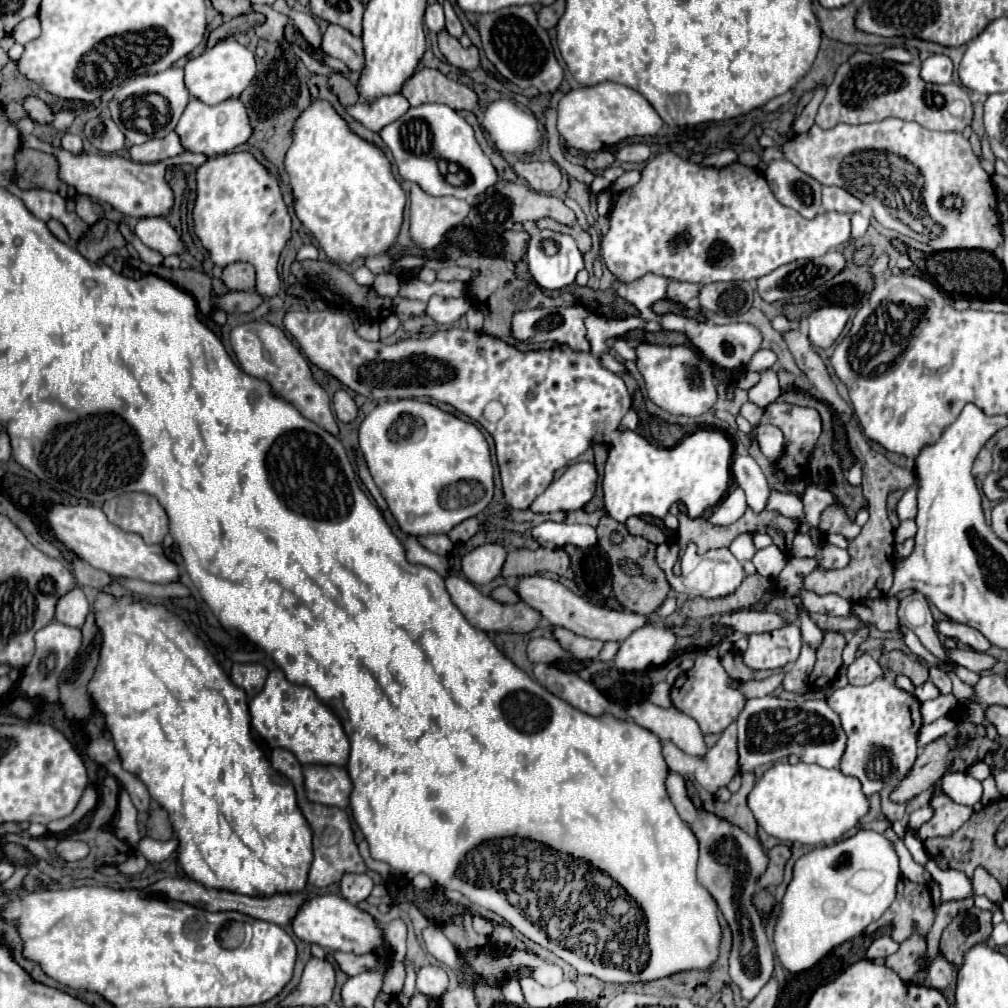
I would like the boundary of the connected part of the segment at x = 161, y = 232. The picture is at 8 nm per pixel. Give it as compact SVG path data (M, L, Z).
M142 218L134 226L134 234L148 246L150 250L160 252L162 256L180 256L186 250L186 244L176 234L176 230L164 218Z

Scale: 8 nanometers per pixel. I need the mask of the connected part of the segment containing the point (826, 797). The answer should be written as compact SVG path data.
M778 762L774 768L770 768L754 786L754 790L748 796L748 806L754 812L754 818L760 828L764 828L770 836L782 840L782 842L800 842L806 846L818 846L818 844L832 844L838 842L848 830L858 826L858 820L864 818L870 810L868 796L862 792L860 780L854 776L844 776L838 768L822 768L818 764L788 764Z

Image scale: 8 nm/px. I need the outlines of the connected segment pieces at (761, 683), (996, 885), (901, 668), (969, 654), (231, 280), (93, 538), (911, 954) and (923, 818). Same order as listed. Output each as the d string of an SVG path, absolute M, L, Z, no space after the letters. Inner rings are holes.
M784 672L772 674L772 676L768 676L768 678L764 678L764 680L748 680L748 682L740 684L742 696L744 696L744 698L768 696L768 694L772 694L772 692L782 684L782 678L784 678Z
M976 868L976 872L974 872L974 894L982 894L996 904L1000 904L1004 900L1000 882L994 876L990 876L984 868Z
M900 650L884 652L882 658L880 658L880 666L882 666L884 670L890 668L890 670L894 670L894 672L898 672L898 674L908 676L914 686L920 686L920 684L924 684L924 682L928 680L928 668L926 668L922 662L918 662L916 658L904 654L904 652L900 652Z
M956 648L956 650L948 650L948 656L952 662L972 670L972 672L984 672L984 670L990 670L996 662L996 658L992 658L990 654L986 652L976 652L976 650L966 650L966 648Z
M236 262L236 264L228 264L224 268L222 280L224 280L224 284L230 290L254 290L254 286L256 286L256 272L254 272L252 264Z
M50 506L48 524L52 526L58 540L70 548L80 560L92 564L98 570L108 572L110 576L138 578L152 584L170 584L180 580L178 566L166 558L160 544L146 544L138 534L122 532L118 526L108 522L106 514L98 506Z
M914 934L912 938L908 938L906 942L900 944L900 950L884 960L878 960L880 964L884 962L888 968L892 968L906 984L912 980L912 976L922 970L922 966L918 964L920 960L926 958L926 940L924 936Z
M926 804L926 806L922 806L922 808L916 808L916 810L908 816L908 824L918 830L920 824L926 824L930 818L932 818L932 806Z

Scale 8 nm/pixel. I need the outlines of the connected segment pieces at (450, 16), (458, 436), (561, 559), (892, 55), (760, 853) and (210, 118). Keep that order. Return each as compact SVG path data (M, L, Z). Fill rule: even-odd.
M444 2L444 12L446 12L446 30L448 30L448 34L454 36L454 38L460 38L464 34L464 26L458 20L458 16L456 16L450 2Z
M406 398L378 404L360 424L360 448L376 486L388 502L392 516L406 534L446 534L466 518L484 512L494 498L494 468L490 446L484 434L472 422L456 418L454 414L448 414L428 402Z
M538 548L538 550L512 550L508 554L508 560L504 562L502 576L504 578L516 578L516 576L530 576L530 574L540 574L540 572L556 572L564 574L570 566L568 554L564 548L548 550L548 548Z
M888 48L880 54L884 60L892 60L892 62L912 62L914 56L910 52L906 52L904 48Z
M668 772L666 776L666 792L676 806L680 818L694 832L700 844L700 860L698 860L698 882L710 892L720 912L724 914L730 930L732 930L732 950L728 960L728 972L732 982L740 988L744 1000L754 1000L764 984L774 974L774 950L764 932L760 916L752 904L752 894L756 892L756 882L760 874L768 866L768 856L760 840L754 840L728 820L722 820L708 812L698 812L690 798L686 796L684 778L676 772Z
M192 98L176 126L176 134L180 136L180 142L186 152L206 154L208 158L214 158L218 154L228 154L236 146L244 144L252 136L252 126L250 126L246 108L238 98L224 100L216 106L206 106L204 102Z

